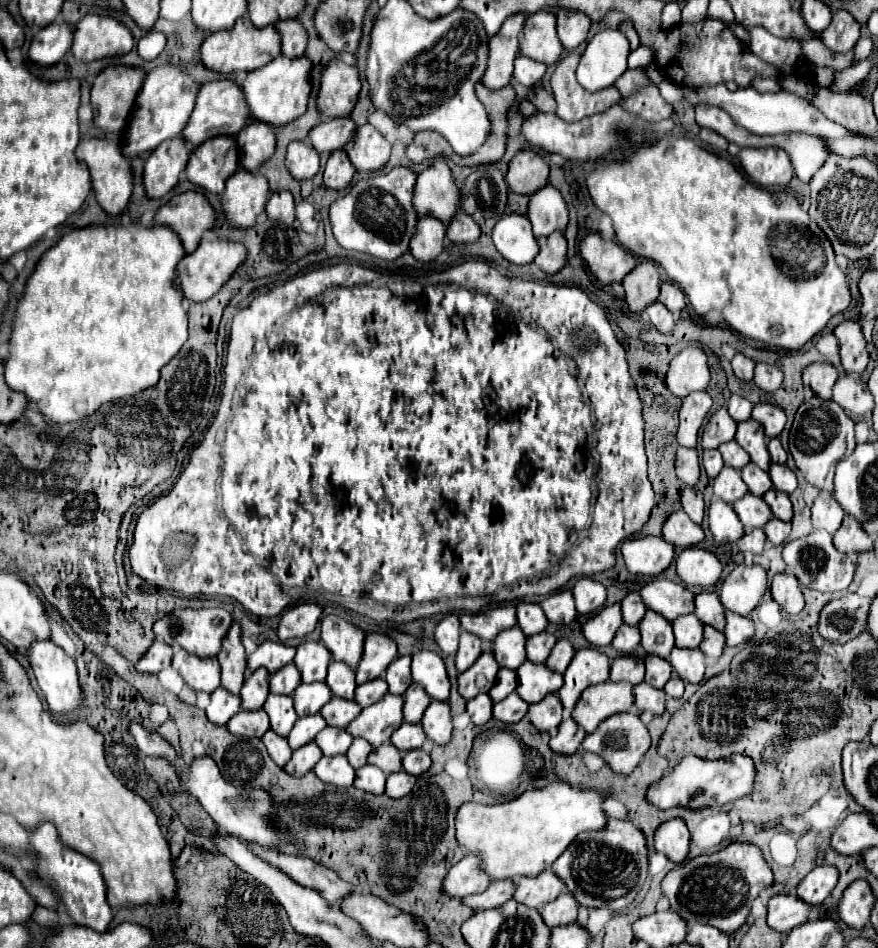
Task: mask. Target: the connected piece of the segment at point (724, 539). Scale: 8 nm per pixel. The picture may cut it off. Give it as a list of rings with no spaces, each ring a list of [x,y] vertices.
[[[713,500],[709,506],[709,530],[717,544],[737,542],[743,536],[743,524],[737,520],[733,508],[723,500]]]

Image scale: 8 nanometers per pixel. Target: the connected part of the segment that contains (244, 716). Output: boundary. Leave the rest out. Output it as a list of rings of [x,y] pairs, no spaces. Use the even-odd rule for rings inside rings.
[[[241,710],[227,722],[229,732],[245,736],[245,738],[261,738],[269,728],[269,718],[263,710]]]

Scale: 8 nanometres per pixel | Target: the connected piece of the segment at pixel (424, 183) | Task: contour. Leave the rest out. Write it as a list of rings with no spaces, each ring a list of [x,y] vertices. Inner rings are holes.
[[[435,160],[417,176],[413,190],[417,216],[433,216],[447,224],[459,212],[457,202],[459,192],[451,178],[451,170],[443,160]]]

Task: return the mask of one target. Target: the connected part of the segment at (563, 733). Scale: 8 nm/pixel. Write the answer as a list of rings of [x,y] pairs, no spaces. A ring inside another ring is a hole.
[[[567,718],[561,722],[557,734],[549,740],[549,746],[557,754],[575,754],[583,738],[585,738],[585,730],[579,728],[571,718]]]

